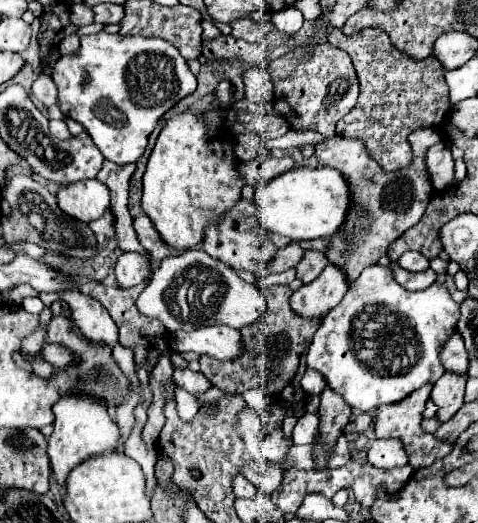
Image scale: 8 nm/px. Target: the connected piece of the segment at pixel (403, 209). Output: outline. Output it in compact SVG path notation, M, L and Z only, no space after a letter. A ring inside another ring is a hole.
M418 127L408 135L408 143L412 147L412 163L400 171L384 171L366 151L364 143L356 137L332 137L326 143L316 145L316 159L324 167L332 167L348 179L350 187L362 185L362 201L356 201L356 209L348 209L346 221L336 231L336 235L328 237L326 259L344 271L348 285L356 281L362 269L376 265L380 257L386 255L388 245L396 241L404 231L408 231L420 217L432 197L432 187L428 185L428 173L424 169L424 153L440 143L442 137L436 129Z

